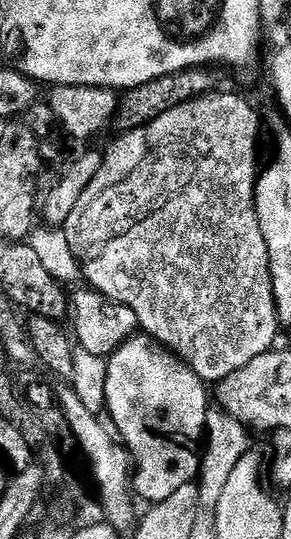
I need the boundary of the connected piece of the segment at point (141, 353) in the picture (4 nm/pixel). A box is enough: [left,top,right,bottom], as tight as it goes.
[105,334,210,504]

